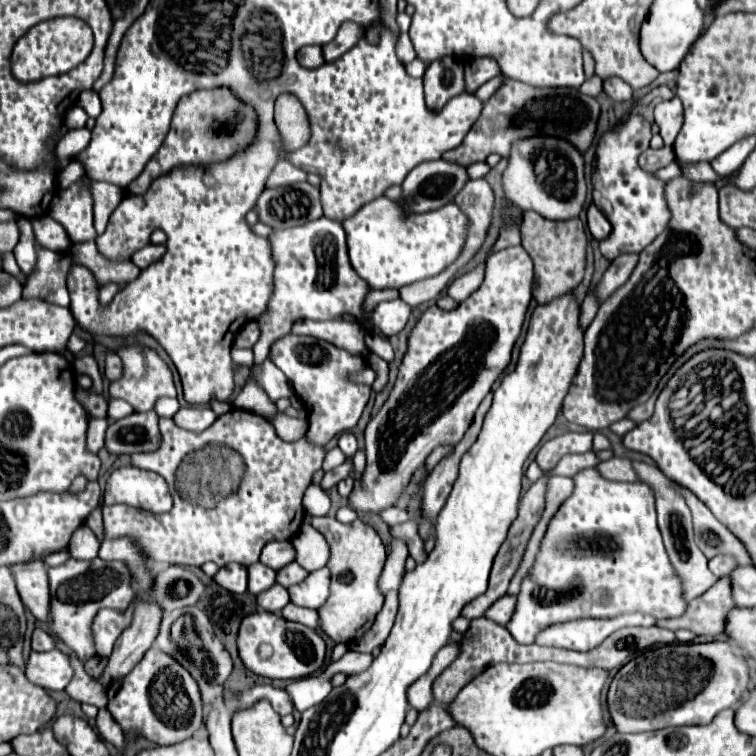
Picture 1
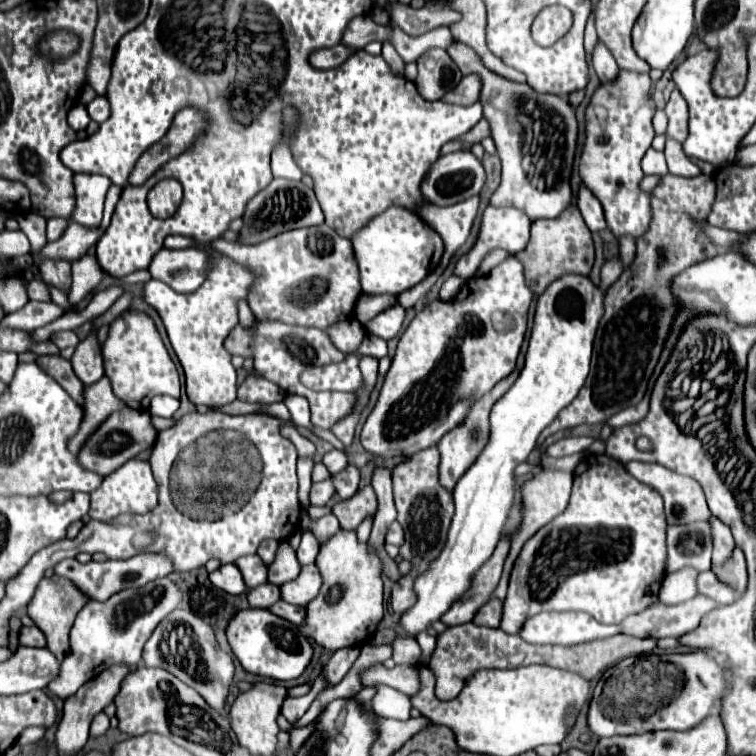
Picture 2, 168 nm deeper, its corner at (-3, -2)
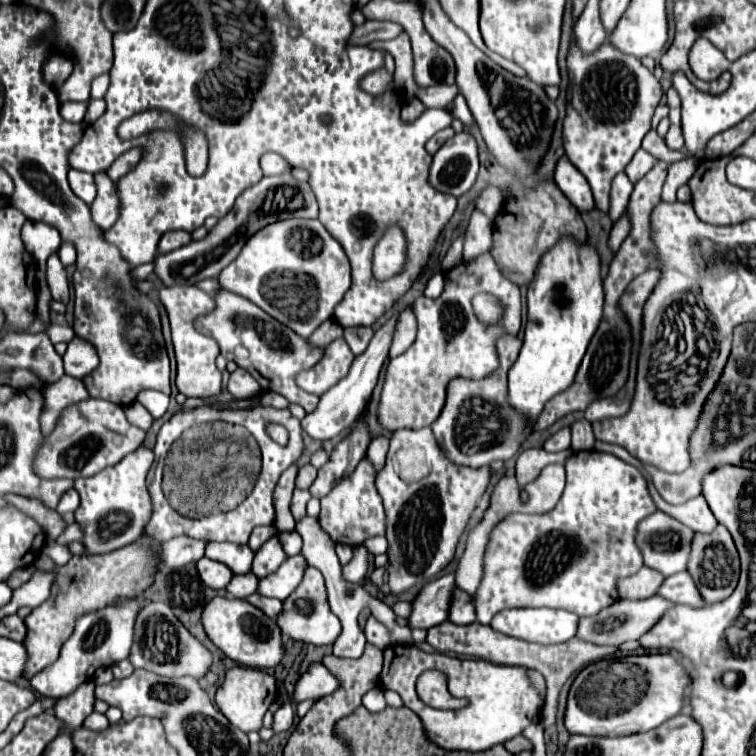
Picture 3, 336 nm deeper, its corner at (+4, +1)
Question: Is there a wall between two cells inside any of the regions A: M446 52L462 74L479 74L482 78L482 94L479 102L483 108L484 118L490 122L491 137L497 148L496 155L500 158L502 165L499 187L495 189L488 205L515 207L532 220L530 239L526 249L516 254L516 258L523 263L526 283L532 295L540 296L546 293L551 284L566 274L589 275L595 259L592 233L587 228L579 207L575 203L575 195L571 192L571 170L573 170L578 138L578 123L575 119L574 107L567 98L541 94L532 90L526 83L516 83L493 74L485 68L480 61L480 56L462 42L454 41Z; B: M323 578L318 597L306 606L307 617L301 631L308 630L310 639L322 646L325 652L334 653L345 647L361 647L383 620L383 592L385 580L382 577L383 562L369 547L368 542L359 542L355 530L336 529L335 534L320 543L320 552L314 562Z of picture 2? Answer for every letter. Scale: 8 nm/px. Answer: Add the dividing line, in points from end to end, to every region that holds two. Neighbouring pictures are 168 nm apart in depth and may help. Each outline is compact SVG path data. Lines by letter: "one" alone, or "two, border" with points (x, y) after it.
A: two, border (574, 202), (556, 217), (534, 219), (532, 221)
B: one

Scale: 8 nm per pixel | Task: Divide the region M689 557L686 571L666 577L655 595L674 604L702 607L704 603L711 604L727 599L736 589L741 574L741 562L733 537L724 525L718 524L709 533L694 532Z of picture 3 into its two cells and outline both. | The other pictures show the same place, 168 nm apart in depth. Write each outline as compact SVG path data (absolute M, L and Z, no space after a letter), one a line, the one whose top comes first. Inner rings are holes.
M718 524L709 533L694 532L689 557L686 571L690 574L704 603L723 601L736 589L741 574L741 562L733 537L724 525Z
M687 571L666 577L655 595L674 604L690 605L690 607L702 607L704 605L700 593Z

